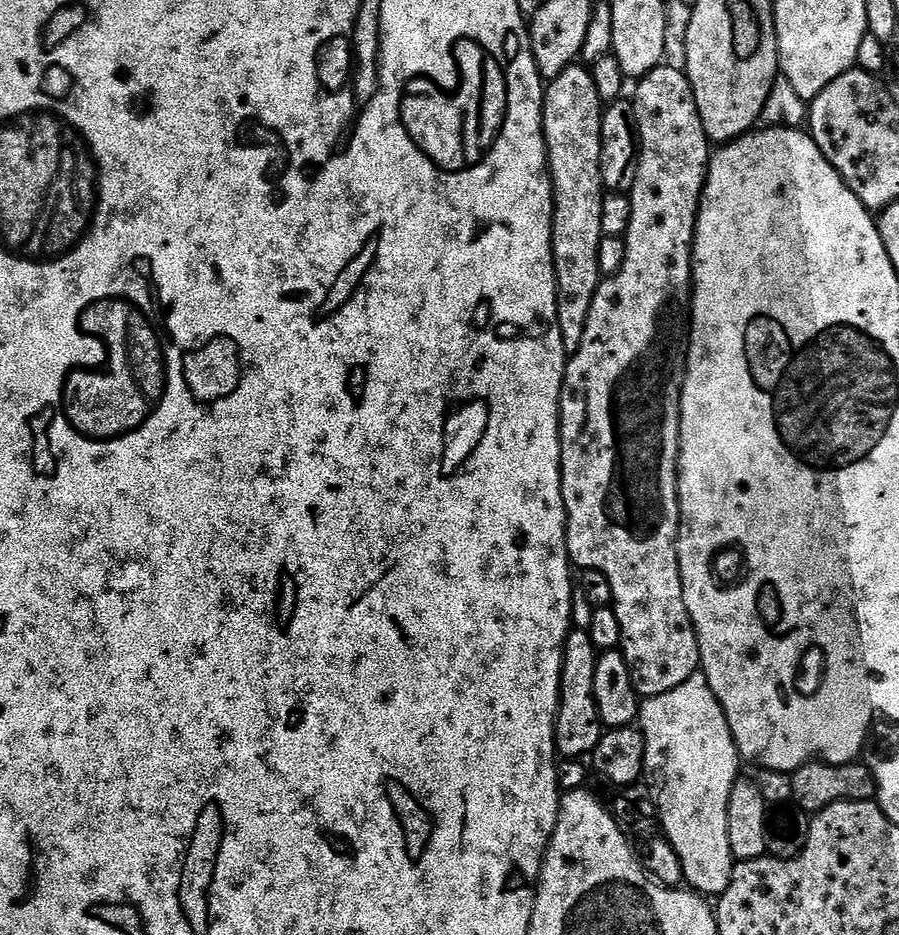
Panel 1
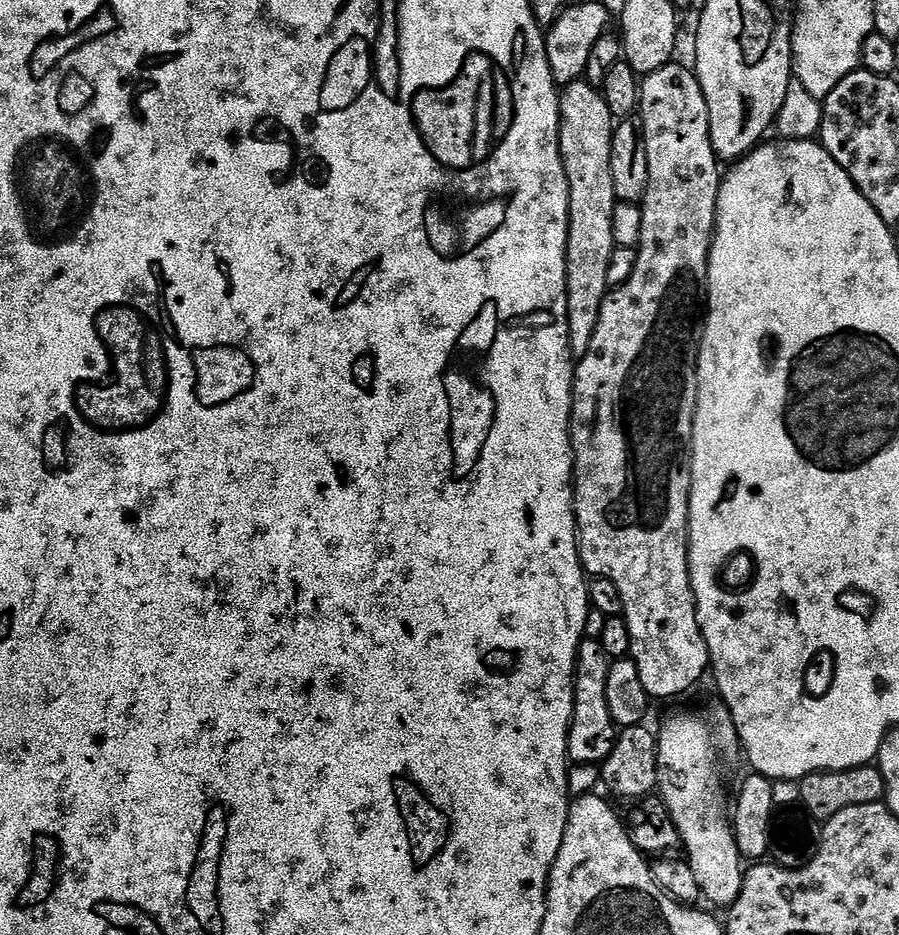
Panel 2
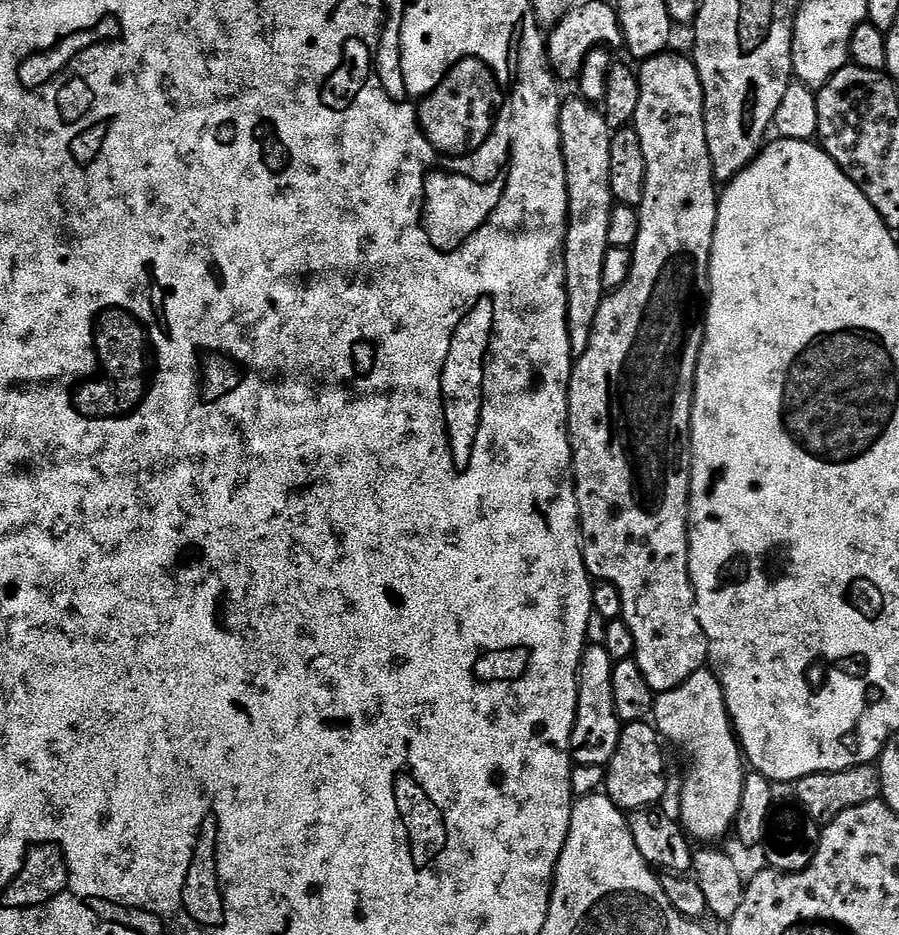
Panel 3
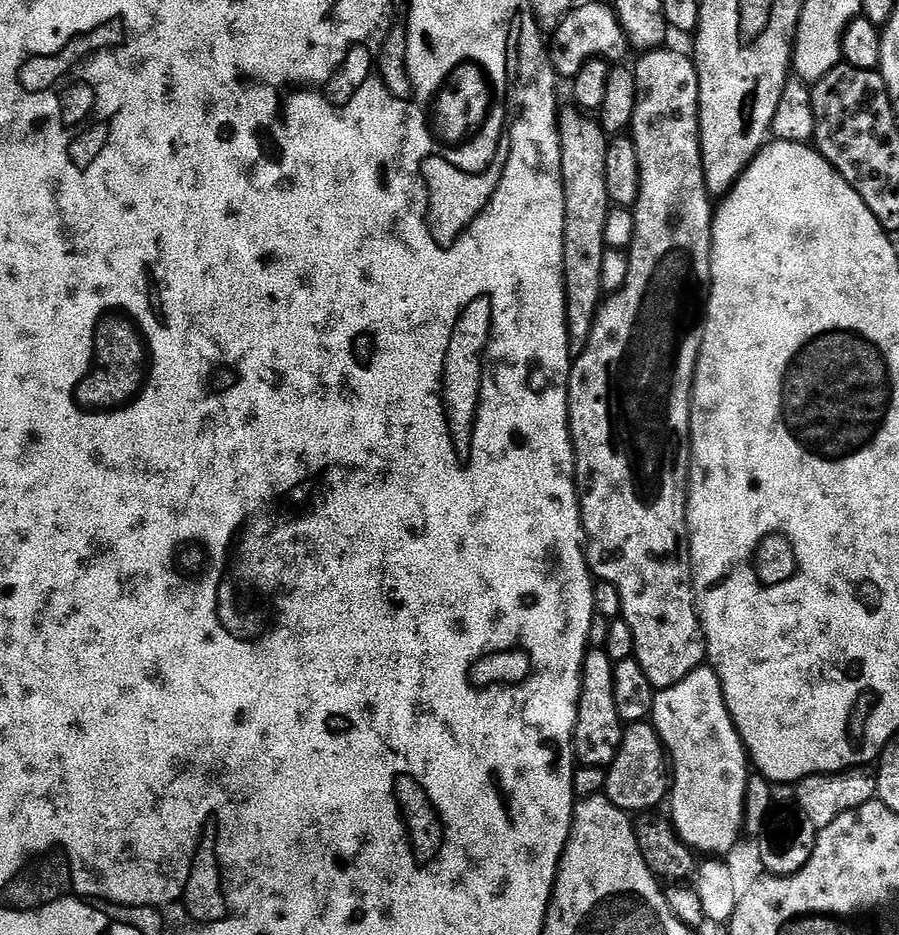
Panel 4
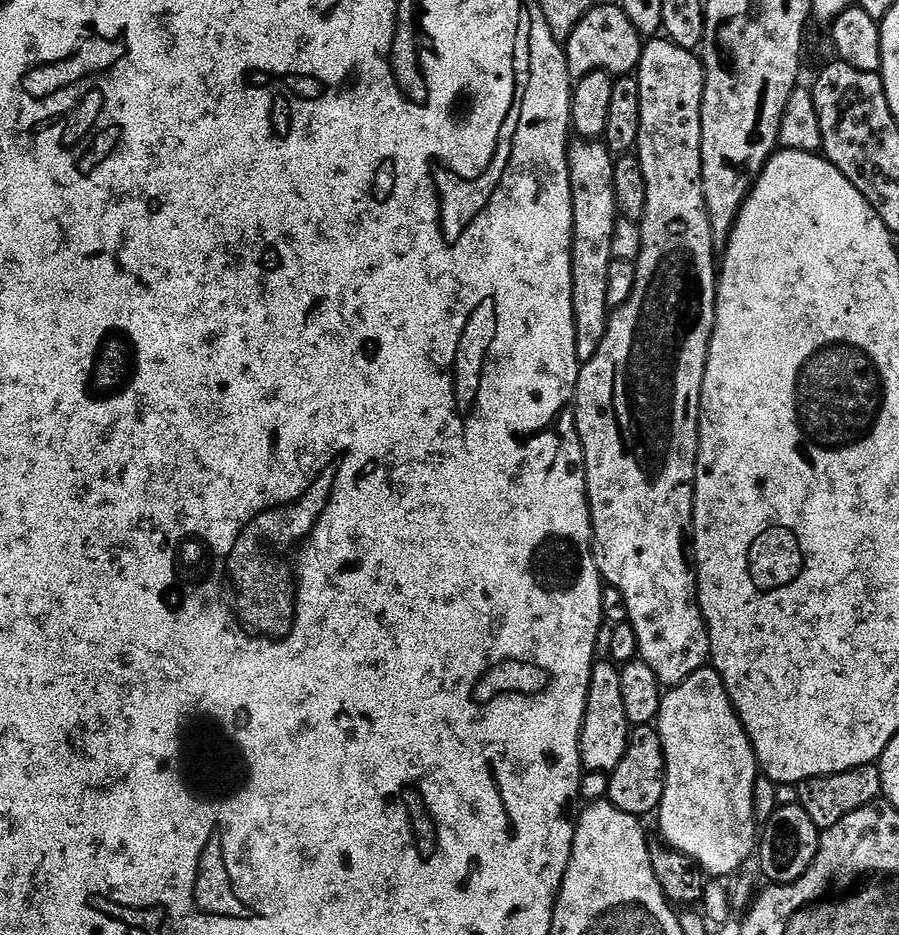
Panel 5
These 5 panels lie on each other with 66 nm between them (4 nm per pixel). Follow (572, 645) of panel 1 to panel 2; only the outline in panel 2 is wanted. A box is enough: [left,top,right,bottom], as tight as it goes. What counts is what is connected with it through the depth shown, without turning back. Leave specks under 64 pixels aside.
[568,638,618,765]

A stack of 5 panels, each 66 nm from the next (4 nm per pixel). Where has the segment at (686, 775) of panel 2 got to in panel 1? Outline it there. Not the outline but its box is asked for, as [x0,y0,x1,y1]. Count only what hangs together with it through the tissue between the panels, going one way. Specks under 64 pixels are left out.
[638,670,742,898]

